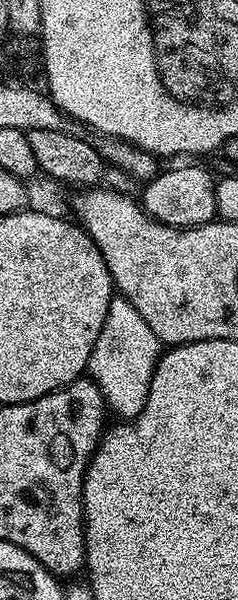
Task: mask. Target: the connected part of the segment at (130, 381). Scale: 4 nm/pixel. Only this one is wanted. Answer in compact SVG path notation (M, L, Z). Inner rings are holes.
M114 298L107 310L107 319L99 338L95 338L95 350L91 350L88 379L97 384L105 395L106 405L118 415L117 418L128 422L146 408L151 390L151 378L161 361L163 345L155 330L143 322L143 314L131 306L124 298Z

